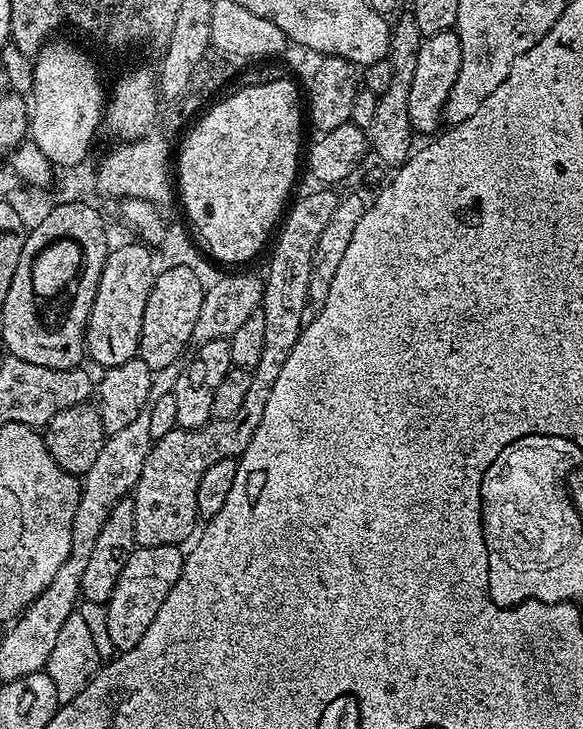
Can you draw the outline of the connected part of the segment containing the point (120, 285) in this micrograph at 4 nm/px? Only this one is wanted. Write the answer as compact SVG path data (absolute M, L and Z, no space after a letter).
M143 242L136 244L120 244L109 251L106 262L102 266L102 278L98 282L98 290L94 294L94 306L90 310L88 325L84 331L84 347L89 361L100 364L101 369L122 366L122 362L137 359L142 334L142 314L146 314L146 302L150 298L150 290L156 281L158 263L152 257L153 249Z

